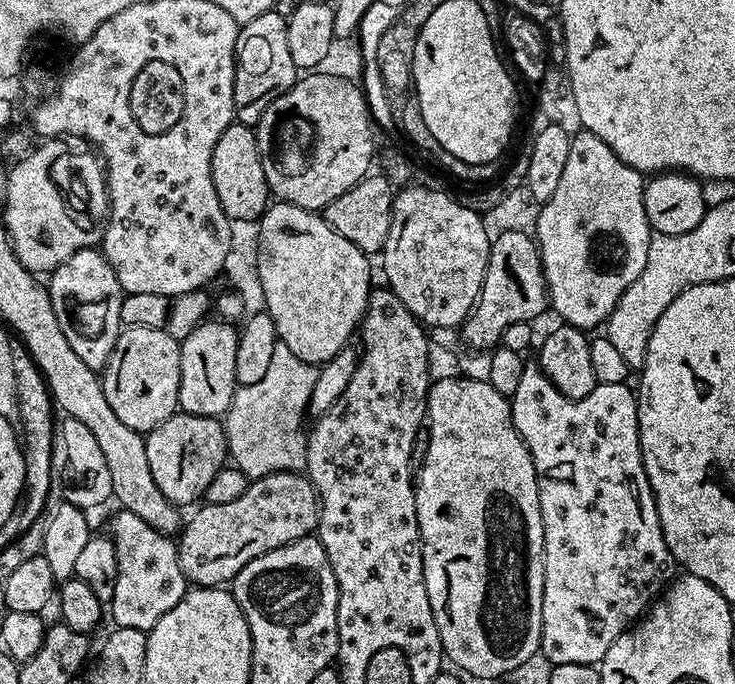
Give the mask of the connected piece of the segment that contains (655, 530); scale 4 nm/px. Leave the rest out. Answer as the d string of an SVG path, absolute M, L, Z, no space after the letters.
M525 363L522 370L522 376L519 379L518 388L514 390L510 397L512 405L512 421L518 430L518 434L522 438L524 445L528 447L530 458L534 462L534 470L538 478L538 502L542 510L542 530L544 531L544 593L542 594L542 634L540 635L540 652L549 660L549 665L555 666L558 664L590 664L593 666L599 665L600 661L604 659L606 650L610 650L610 646L618 639L623 632L627 632L629 628L633 627L645 615L646 609L663 593L666 585L673 579L674 573L677 571L678 565L674 557L670 554L670 550L666 546L666 538L662 534L662 526L658 518L658 510L654 502L654 494L650 490L650 482L646 478L646 470L642 466L642 450L640 449L640 435L638 434L638 406L636 405L636 392L633 389L628 389L627 383L622 384L597 384L596 389L590 394L586 394L586 398L578 398L571 400L566 398L566 394L562 394L557 390L552 383L544 377L544 371L535 363Z

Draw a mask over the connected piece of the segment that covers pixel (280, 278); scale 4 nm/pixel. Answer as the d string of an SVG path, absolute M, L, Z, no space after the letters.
M283 202L269 203L259 221L257 234L258 275L265 291L265 309L274 318L279 343L290 346L302 362L317 366L324 364L338 350L349 347L351 338L359 329L368 311L368 296L372 293L372 268L368 265L369 253L358 250L354 242L346 242L338 230L324 221L323 215L311 208Z

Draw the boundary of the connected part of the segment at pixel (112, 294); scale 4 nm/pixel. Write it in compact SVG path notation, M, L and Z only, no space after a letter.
M96 248L78 250L47 277L46 287L54 314L58 314L58 326L62 326L62 334L66 334L66 342L70 342L74 354L78 354L90 370L103 373L122 331L120 311L126 295L103 251Z

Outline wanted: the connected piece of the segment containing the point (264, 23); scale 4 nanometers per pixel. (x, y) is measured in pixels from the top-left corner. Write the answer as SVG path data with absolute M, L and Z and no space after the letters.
M273 10L254 18L240 28L236 39L236 69L234 70L234 110L241 124L255 126L262 118L266 106L286 90L296 85L298 70L290 58L290 45L286 43L287 19Z

